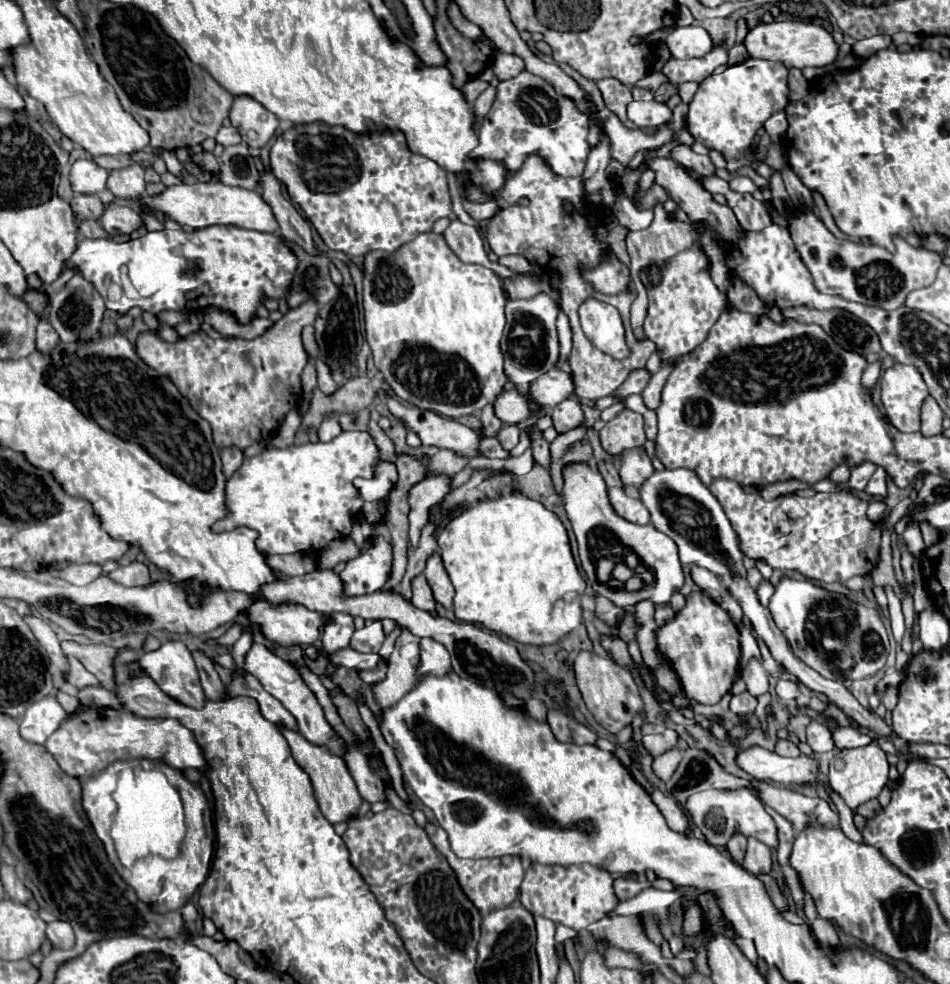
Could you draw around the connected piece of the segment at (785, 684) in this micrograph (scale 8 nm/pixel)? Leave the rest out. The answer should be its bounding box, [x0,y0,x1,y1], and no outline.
[776,680,800,700]

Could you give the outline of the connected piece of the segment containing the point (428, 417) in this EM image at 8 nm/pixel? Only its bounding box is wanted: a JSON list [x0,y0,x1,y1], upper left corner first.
[384,396,480,458]

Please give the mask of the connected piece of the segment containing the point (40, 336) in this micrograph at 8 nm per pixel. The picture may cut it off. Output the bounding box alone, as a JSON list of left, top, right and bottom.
[36,320,60,354]

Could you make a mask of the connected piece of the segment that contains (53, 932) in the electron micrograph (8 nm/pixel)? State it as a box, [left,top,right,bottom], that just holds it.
[46,922,76,950]

